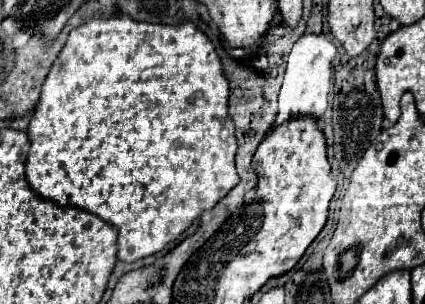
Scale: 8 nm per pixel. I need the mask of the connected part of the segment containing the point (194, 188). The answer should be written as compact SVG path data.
M115 16L115 18L99 18L83 22L79 28L71 30L61 54L57 56L55 64L51 66L47 80L41 90L41 98L37 102L35 114L29 122L29 140L31 150L25 164L25 174L29 186L41 196L51 202L59 202L61 206L79 206L83 210L93 212L95 216L109 222L119 238L117 238L117 258L123 262L135 262L139 258L151 256L161 252L169 242L177 240L193 220L211 210L231 188L237 186L239 176L235 172L235 152L237 152L237 138L235 126L231 116L227 114L227 98L229 98L229 82L223 74L223 64L211 44L211 40L193 24L181 22L177 26L167 24L151 24L151 22L137 22L131 16Z

